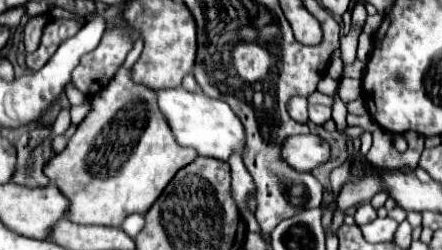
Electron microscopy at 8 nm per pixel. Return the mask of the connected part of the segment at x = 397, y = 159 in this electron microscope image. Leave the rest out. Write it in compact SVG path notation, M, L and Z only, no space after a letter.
M377 127L373 131L373 145L371 145L369 153L367 153L367 161L371 165L375 165L375 167L398 169L408 166L415 169L423 152L425 137L415 133L415 131L407 131L405 139L408 143L408 149L405 153L399 153L391 145L391 133Z

